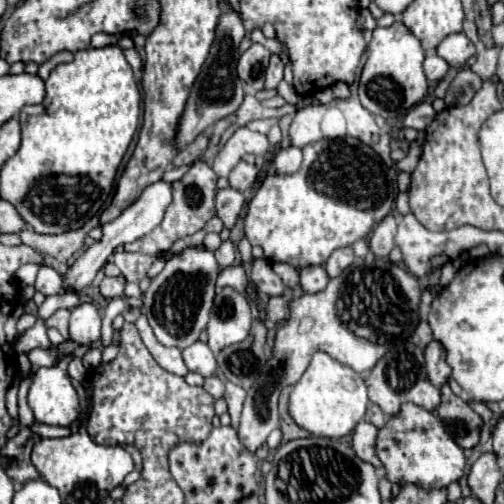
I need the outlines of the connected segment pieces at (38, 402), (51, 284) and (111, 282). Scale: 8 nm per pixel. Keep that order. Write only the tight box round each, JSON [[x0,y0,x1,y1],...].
[[28,355,78,426],[34,266,64,296],[100,276,126,300]]

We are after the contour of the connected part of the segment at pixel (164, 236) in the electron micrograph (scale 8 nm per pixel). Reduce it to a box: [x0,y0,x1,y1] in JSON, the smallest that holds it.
[124,160,218,256]

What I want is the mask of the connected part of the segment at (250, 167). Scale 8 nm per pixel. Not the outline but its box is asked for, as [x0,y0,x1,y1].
[228,162,258,192]

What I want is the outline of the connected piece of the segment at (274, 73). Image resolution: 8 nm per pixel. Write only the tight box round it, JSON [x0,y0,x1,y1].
[266,56,284,90]

